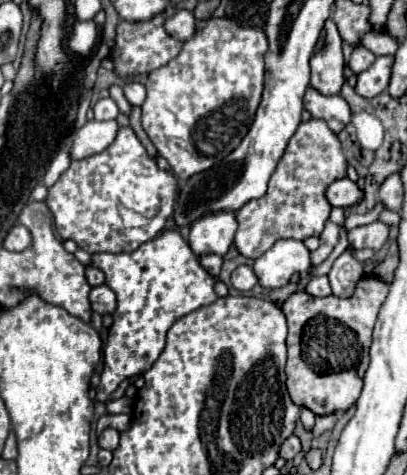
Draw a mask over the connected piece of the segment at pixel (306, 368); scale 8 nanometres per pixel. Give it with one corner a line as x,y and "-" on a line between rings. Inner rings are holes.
364,276
352,298
314,298
306,292
294,292
284,304
288,335
286,338
286,386
296,406
306,406
314,414
332,414
348,410
360,396
362,378
368,368
368,350
378,310
388,296
388,284
-
308,326
308,344
304,328

